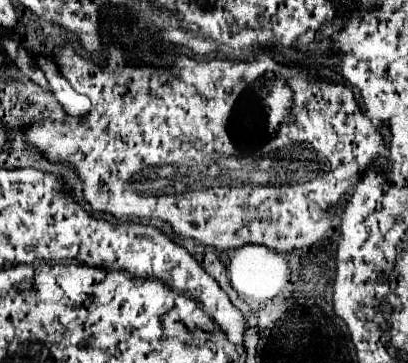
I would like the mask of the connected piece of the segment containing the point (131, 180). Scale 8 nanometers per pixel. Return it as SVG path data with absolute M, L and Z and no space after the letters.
M109 45L109 55L107 55L105 65L97 65L89 59L79 57L71 47L63 47L61 55L57 59L59 71L77 93L83 93L89 97L91 111L83 119L67 115L63 123L53 123L53 121L33 123L25 131L29 145L43 151L51 163L63 163L63 165L77 169L79 177L85 183L85 199L91 203L91 207L95 211L111 213L117 219L135 217L135 215L147 217L147 219L155 217L155 219L167 221L177 235L191 237L197 243L203 243L203 245L209 245L209 247L215 247L221 251L235 249L235 247L241 247L247 243L265 245L273 251L279 251L279 253L281 251L295 251L295 249L309 247L309 245L313 245L329 235L329 231L333 227L333 219L339 215L339 209L343 205L343 199L345 201L349 199L349 195L353 193L353 187L365 175L367 167L377 157L381 157L385 153L383 137L379 135L379 131L369 131L371 121L361 113L359 105L355 103L353 93L347 87L335 85L331 81L315 81L313 77L307 77L305 71L301 71L297 67L275 63L269 53L261 53L251 63L217 61L217 59L209 61L209 63L197 63L195 59L185 57L185 59L179 59L177 67L171 67L171 69L135 67L135 65L127 65L125 61L127 61L127 55L115 45Z

